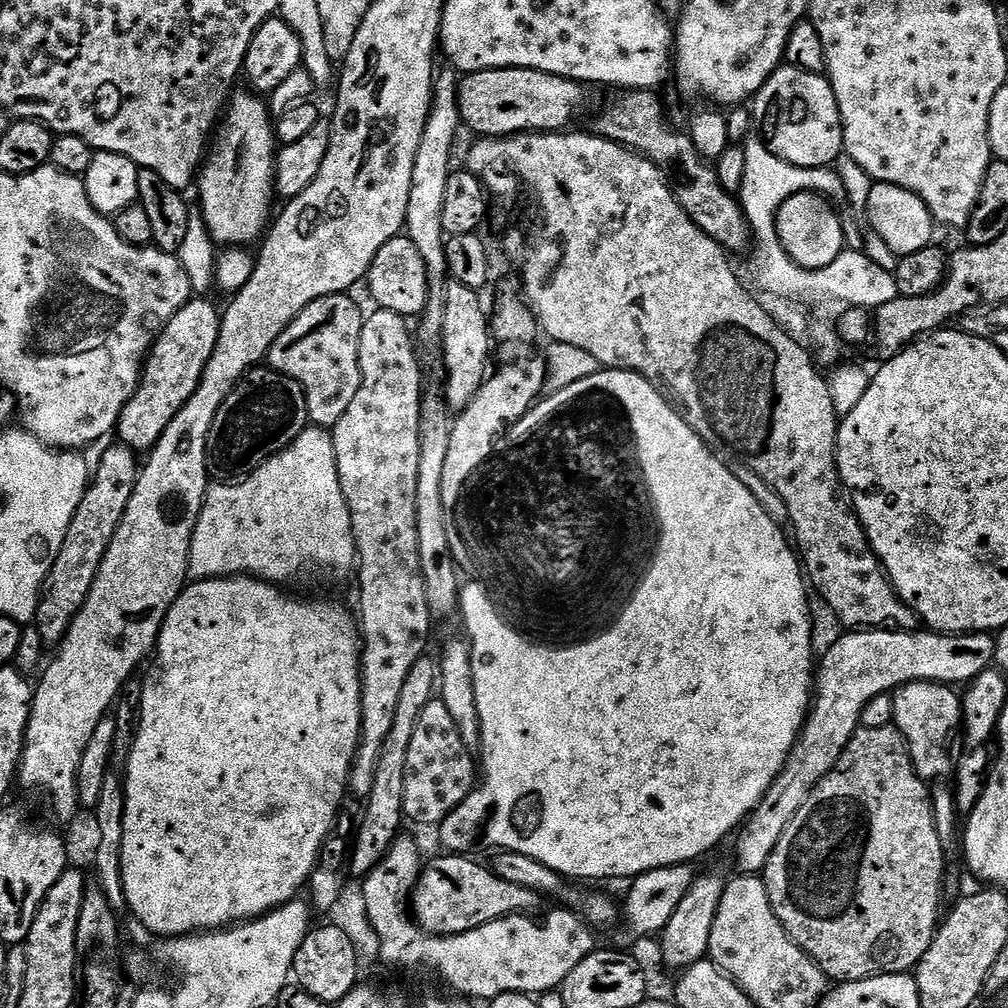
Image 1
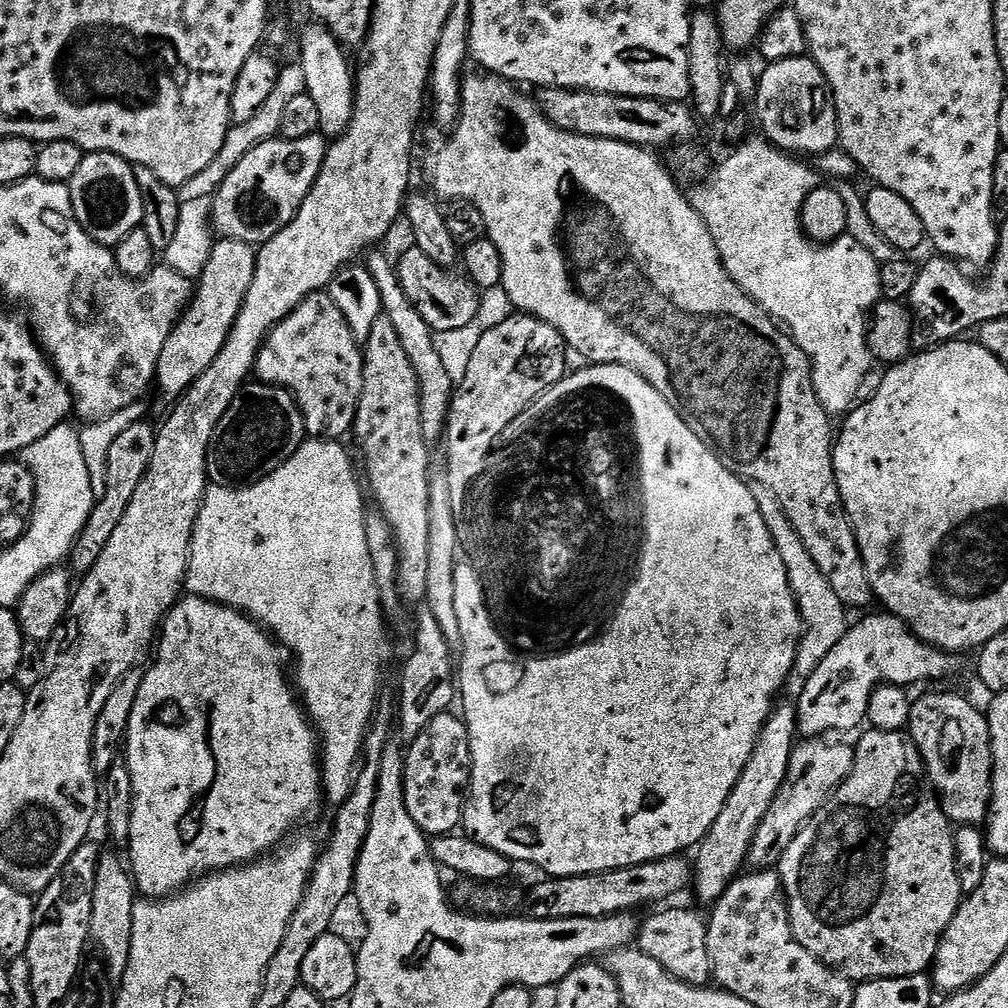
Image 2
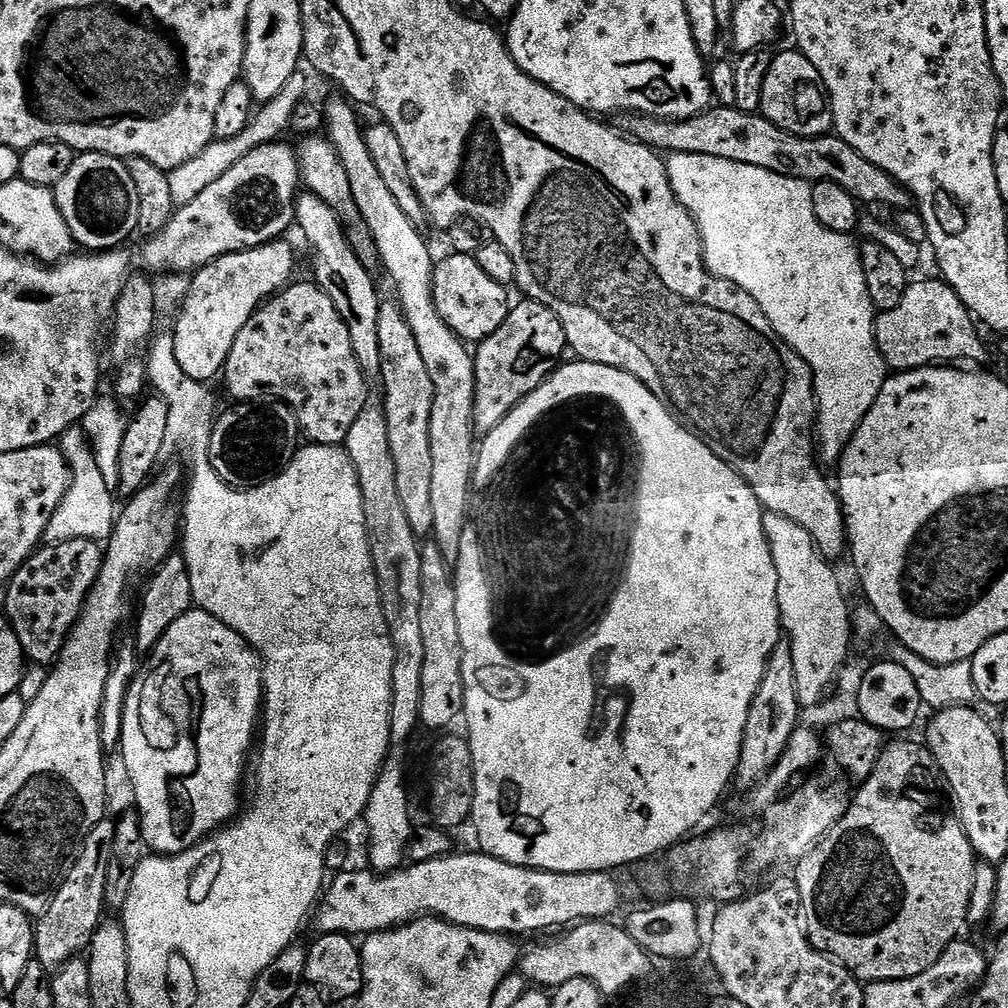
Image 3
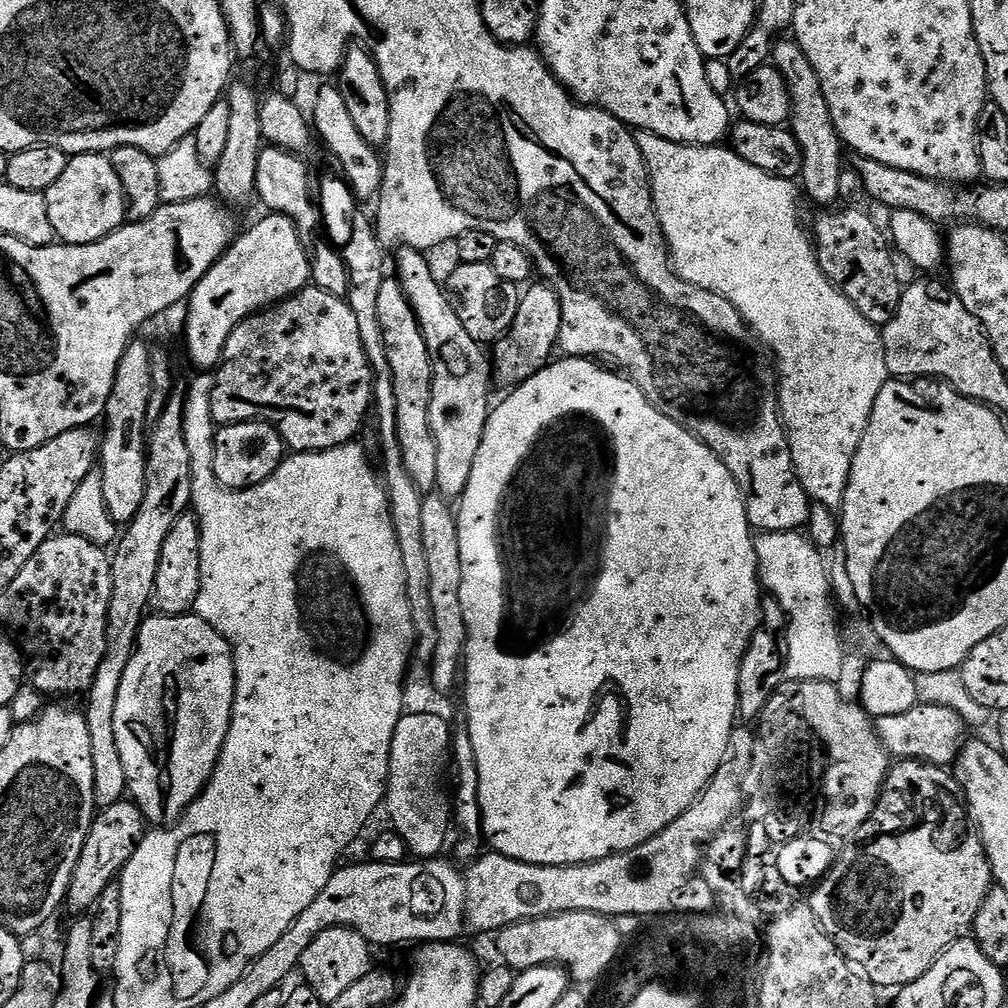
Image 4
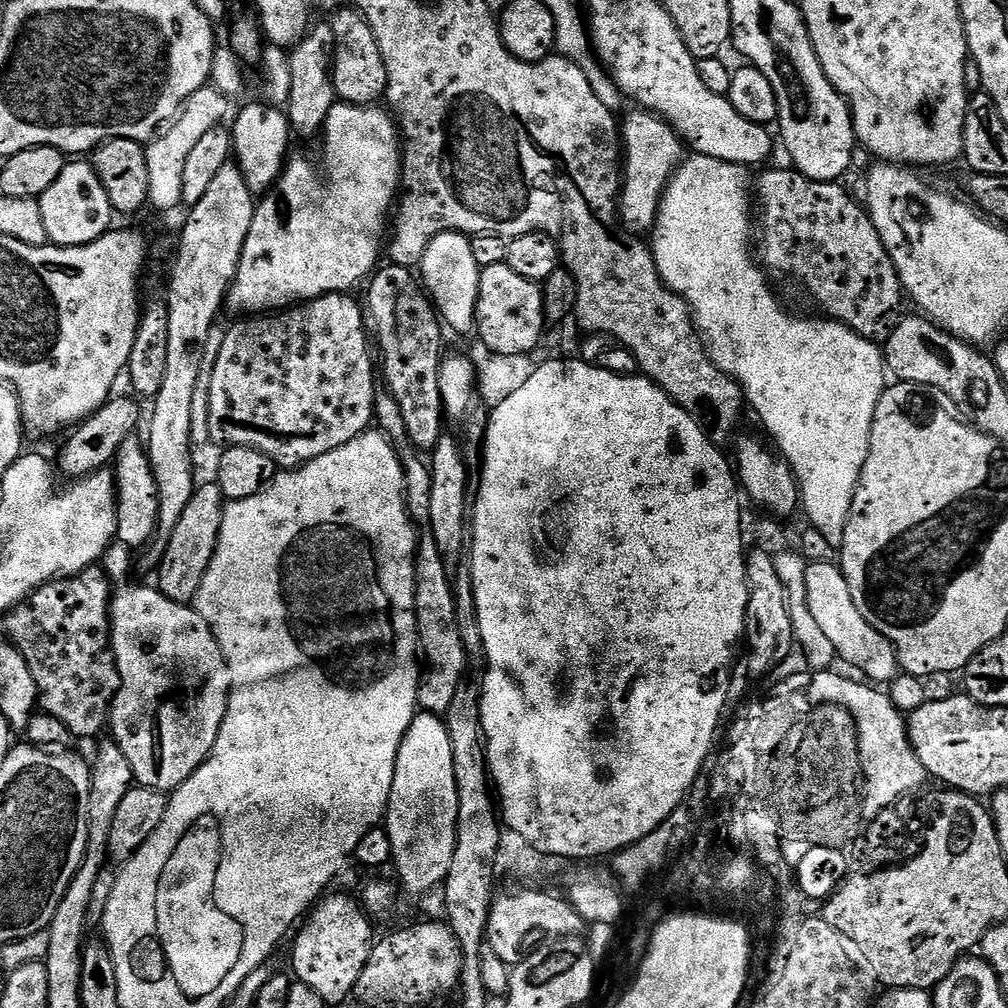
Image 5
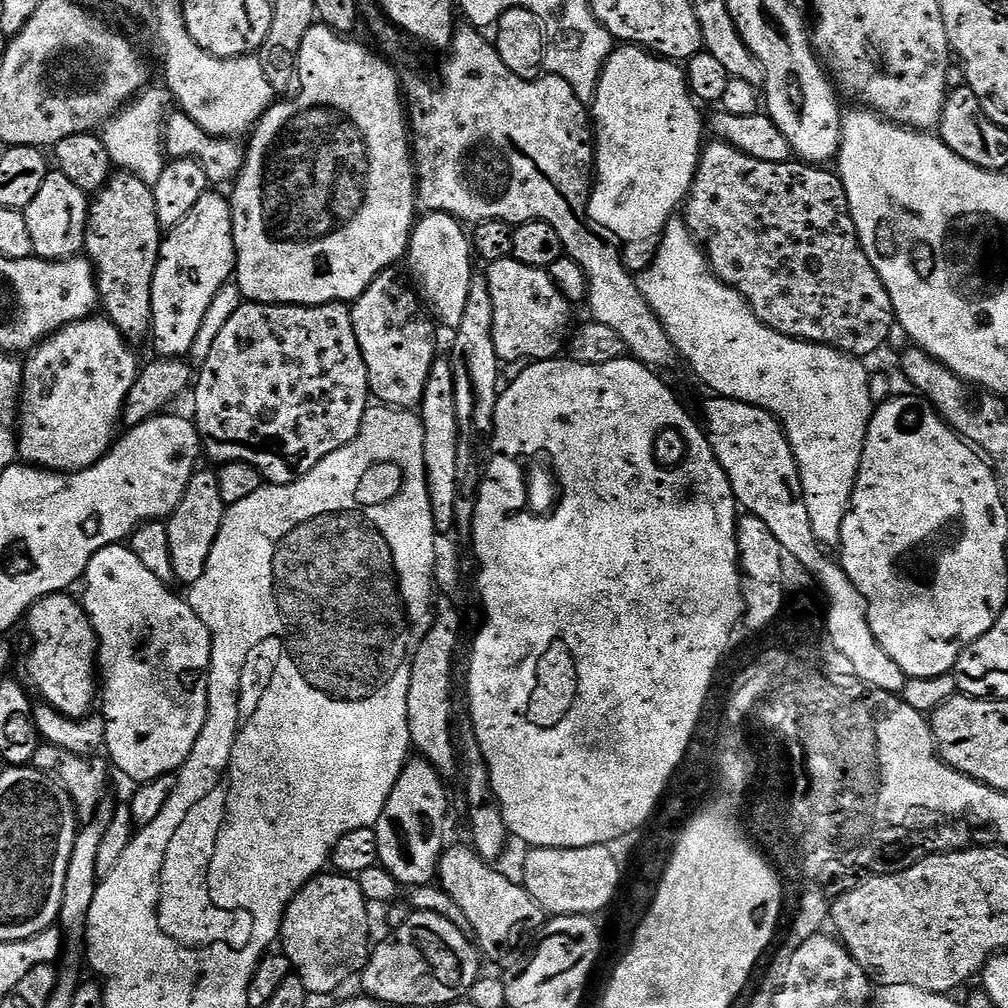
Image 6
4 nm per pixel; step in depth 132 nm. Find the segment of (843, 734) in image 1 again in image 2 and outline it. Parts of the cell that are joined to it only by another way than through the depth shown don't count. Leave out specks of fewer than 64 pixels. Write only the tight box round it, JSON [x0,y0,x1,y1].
[795,614,961,738]

